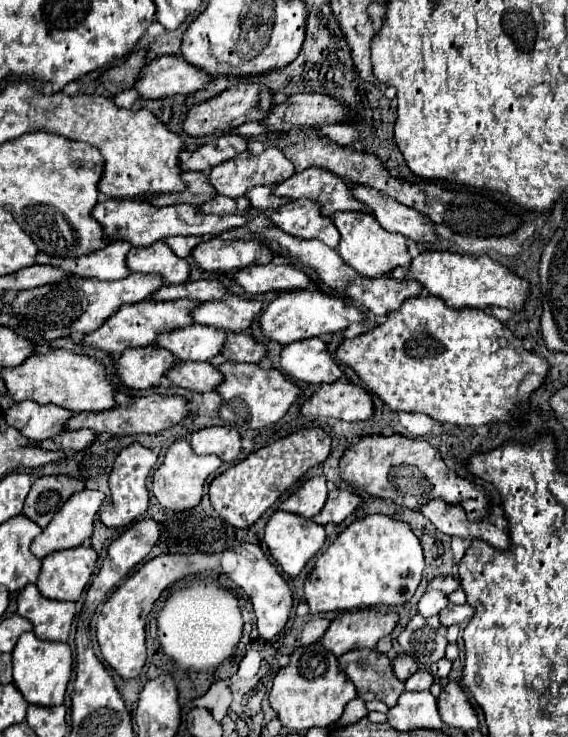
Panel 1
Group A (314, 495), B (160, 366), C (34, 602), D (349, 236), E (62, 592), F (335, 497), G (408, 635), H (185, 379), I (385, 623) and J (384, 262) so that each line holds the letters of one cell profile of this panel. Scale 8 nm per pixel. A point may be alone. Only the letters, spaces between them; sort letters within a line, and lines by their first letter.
A
B
C
D J
E
F
G
H
I

